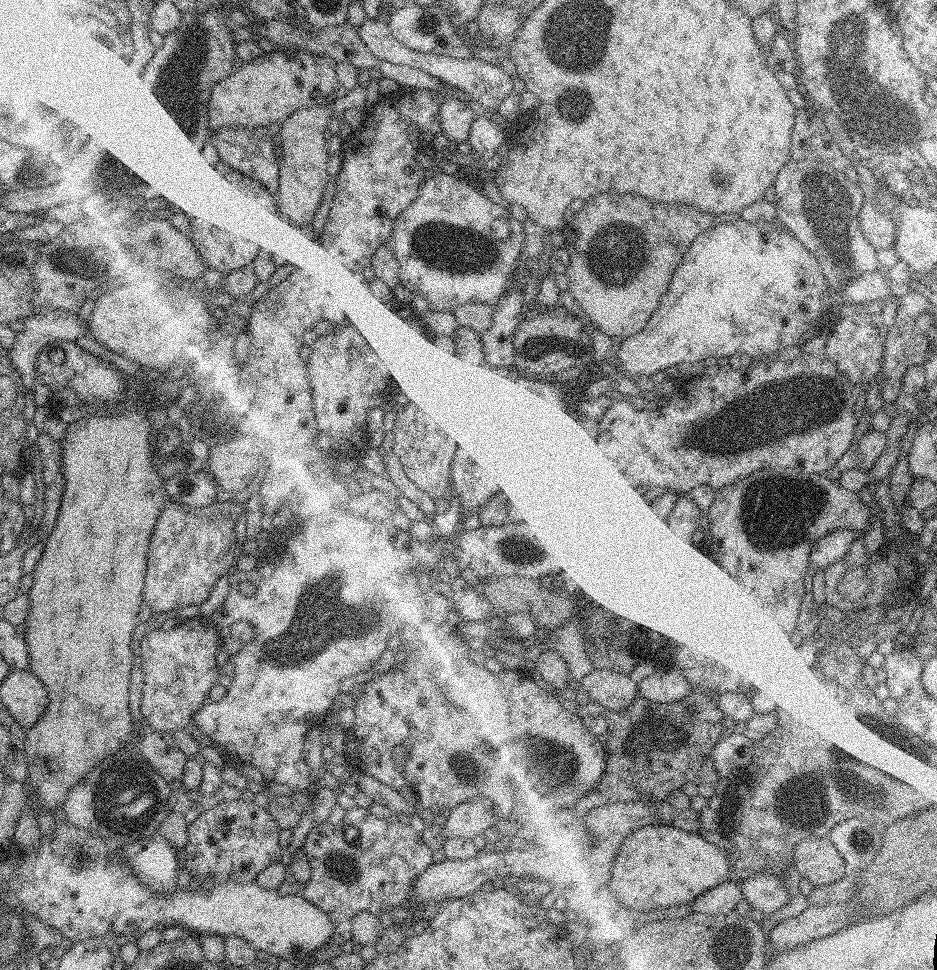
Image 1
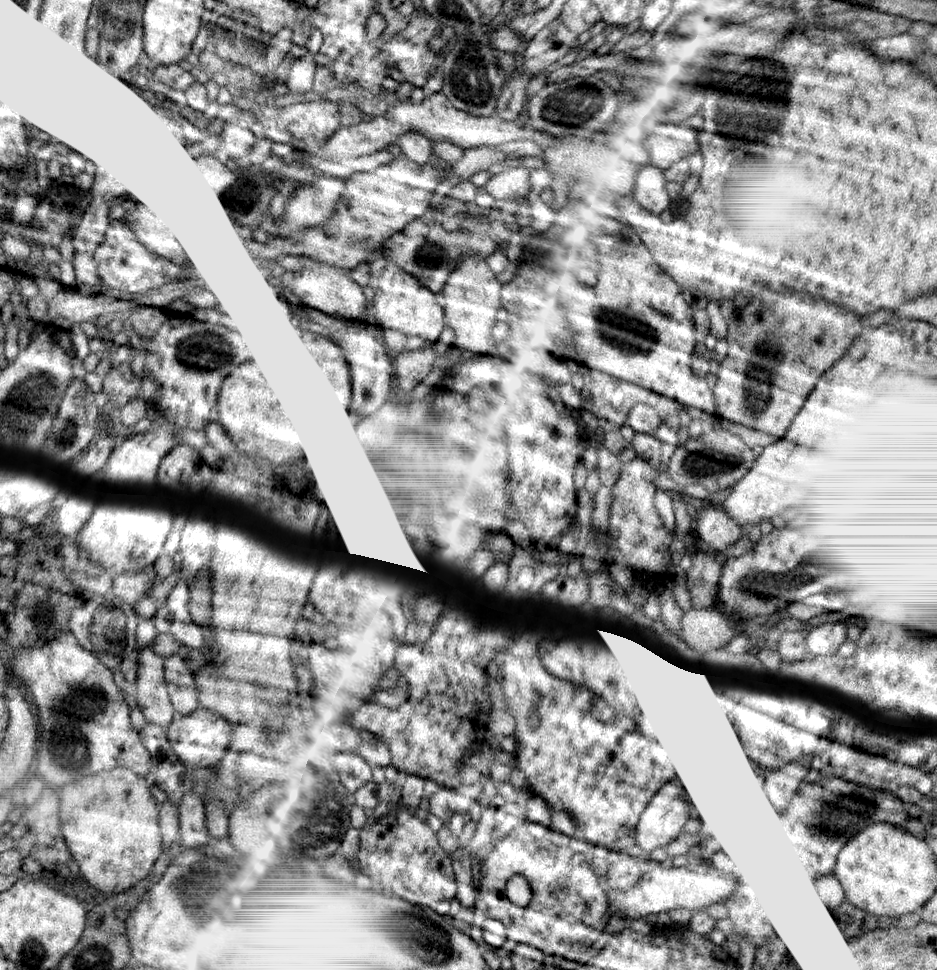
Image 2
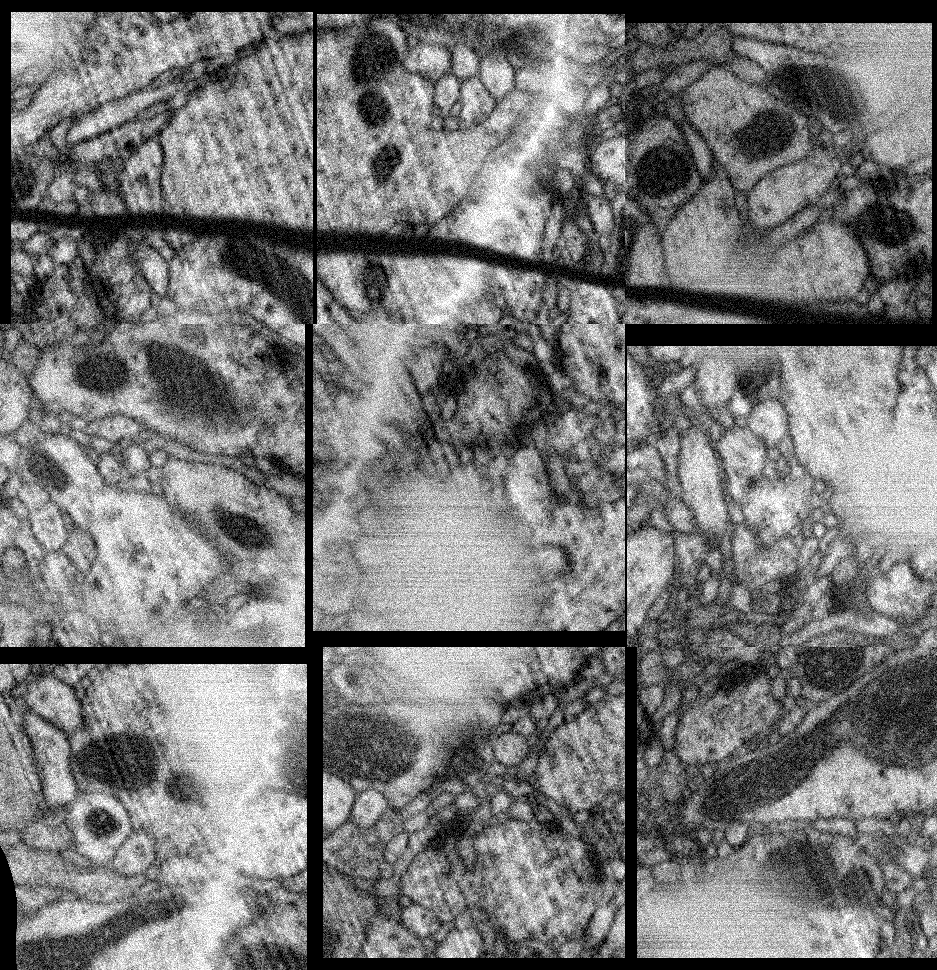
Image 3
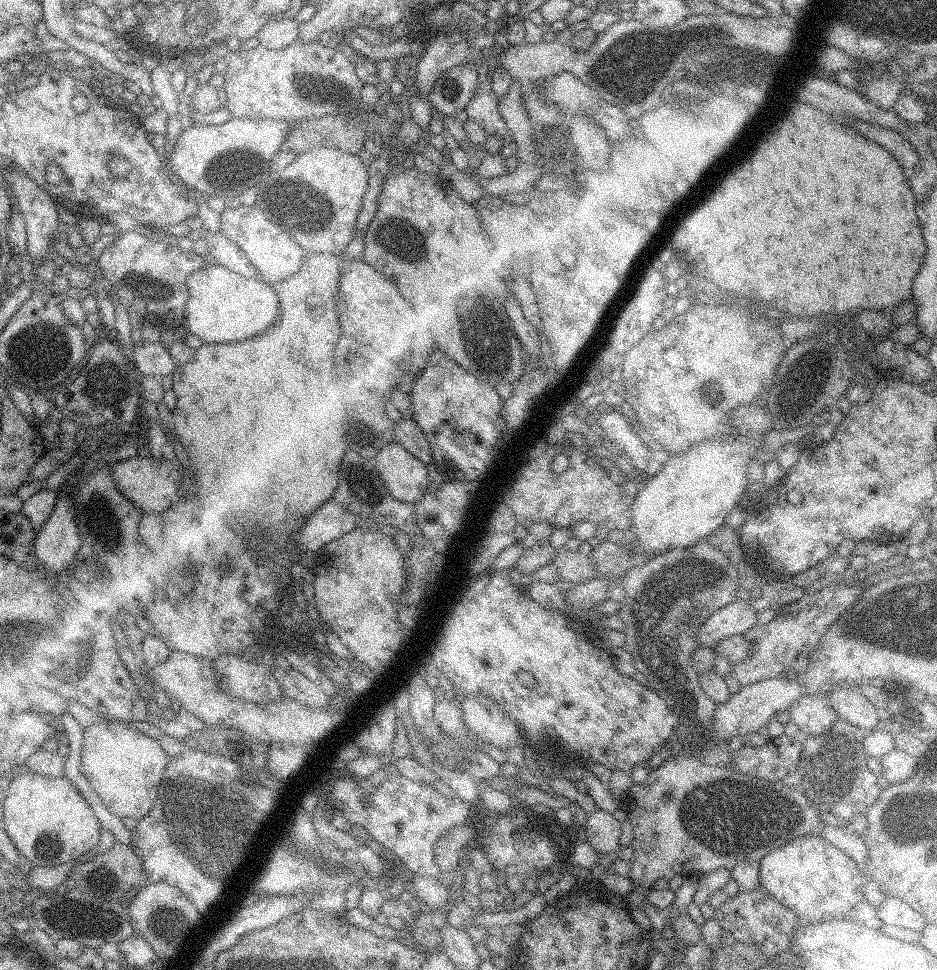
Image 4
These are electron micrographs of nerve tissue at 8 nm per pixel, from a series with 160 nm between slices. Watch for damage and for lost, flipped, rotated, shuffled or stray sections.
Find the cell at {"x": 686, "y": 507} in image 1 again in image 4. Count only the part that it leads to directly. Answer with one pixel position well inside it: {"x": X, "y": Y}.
{"x": 735, "y": 620}

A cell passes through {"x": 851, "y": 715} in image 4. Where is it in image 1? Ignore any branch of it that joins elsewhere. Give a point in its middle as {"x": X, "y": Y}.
{"x": 664, "y": 687}

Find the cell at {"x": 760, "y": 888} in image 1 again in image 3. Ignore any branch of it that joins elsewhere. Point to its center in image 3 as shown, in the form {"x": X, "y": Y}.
{"x": 182, "y": 870}

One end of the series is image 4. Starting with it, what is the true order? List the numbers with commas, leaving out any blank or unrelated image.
4, 3, 2, 1

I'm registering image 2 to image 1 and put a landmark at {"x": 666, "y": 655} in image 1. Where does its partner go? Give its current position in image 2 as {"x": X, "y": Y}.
{"x": 884, "y": 690}

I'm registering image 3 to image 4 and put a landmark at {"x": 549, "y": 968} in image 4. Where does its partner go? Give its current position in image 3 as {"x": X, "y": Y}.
{"x": 571, "y": 880}

